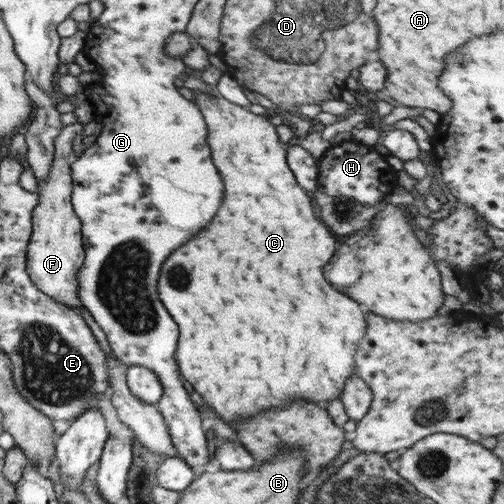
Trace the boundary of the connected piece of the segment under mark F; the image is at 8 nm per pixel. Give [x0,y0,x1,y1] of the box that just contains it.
[27,123,85,314]

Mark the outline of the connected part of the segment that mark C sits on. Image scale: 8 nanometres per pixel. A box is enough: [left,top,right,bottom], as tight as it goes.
[157,88,367,425]

